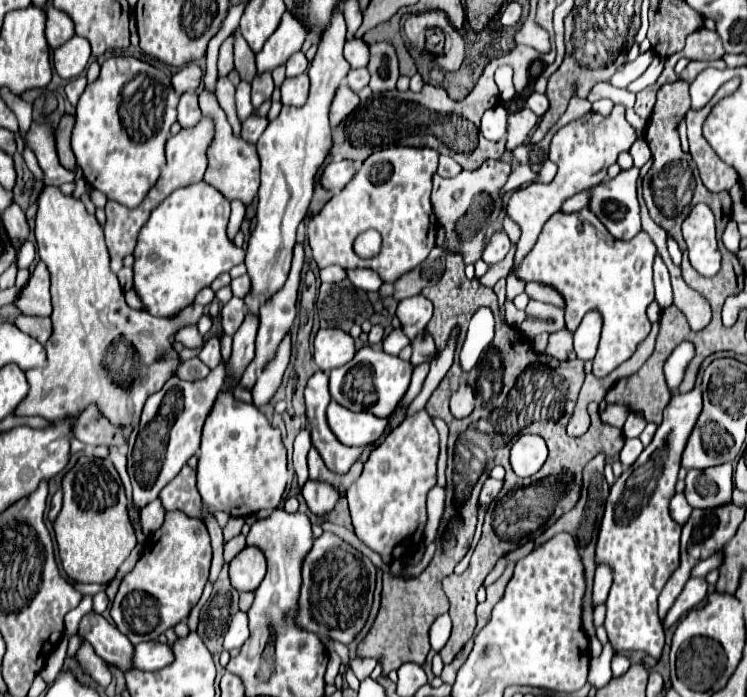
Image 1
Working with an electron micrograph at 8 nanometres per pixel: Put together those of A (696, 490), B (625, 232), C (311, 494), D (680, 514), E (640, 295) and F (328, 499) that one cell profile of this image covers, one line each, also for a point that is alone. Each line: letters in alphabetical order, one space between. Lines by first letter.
A
B
C F
D
E

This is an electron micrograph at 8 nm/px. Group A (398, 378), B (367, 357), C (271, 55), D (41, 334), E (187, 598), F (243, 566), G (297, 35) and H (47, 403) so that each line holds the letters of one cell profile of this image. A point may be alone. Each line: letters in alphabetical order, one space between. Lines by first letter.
A B
C G
D
E
F
H

